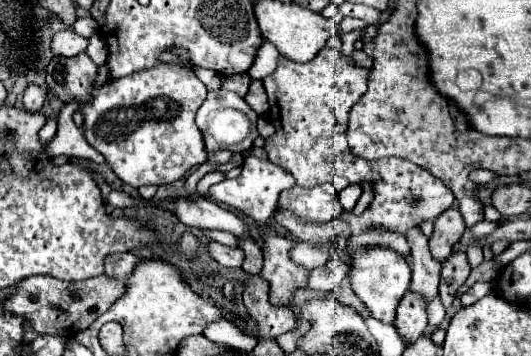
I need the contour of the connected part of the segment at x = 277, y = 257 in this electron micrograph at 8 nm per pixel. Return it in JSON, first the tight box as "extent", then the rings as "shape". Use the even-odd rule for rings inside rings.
{"extent":[261,231,309,305],"shape":[[[267,231],[263,235],[267,235],[267,239],[265,239],[265,249],[263,249],[265,263],[261,269],[261,277],[265,277],[271,285],[269,301],[273,305],[289,303],[295,289],[307,283],[309,273],[297,267],[289,259],[289,249],[293,247],[293,241],[277,235],[275,231]]]}

